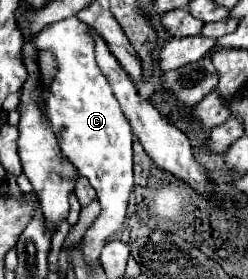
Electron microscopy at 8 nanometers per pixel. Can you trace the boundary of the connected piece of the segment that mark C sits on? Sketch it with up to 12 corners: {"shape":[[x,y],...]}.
{"shape":[[77,17],[31,39],[53,53],[47,117],[101,215],[97,261],[125,219],[133,131]]}

